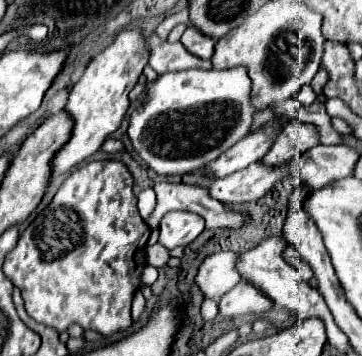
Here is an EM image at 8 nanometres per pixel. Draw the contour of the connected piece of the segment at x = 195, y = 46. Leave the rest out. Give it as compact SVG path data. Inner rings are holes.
M189 26L185 30L185 34L181 36L181 44L195 56L199 58L211 58L213 56L213 50L215 50L215 40L201 34L197 28Z

